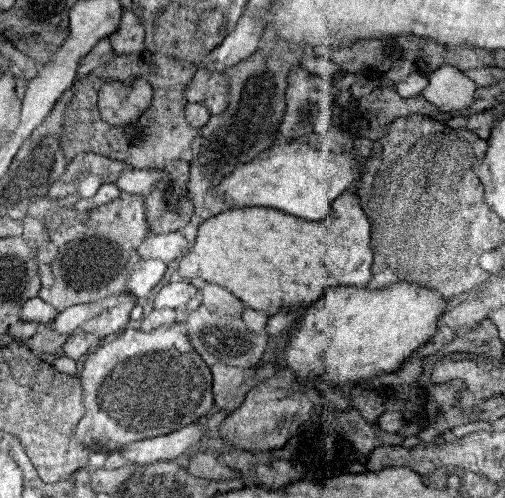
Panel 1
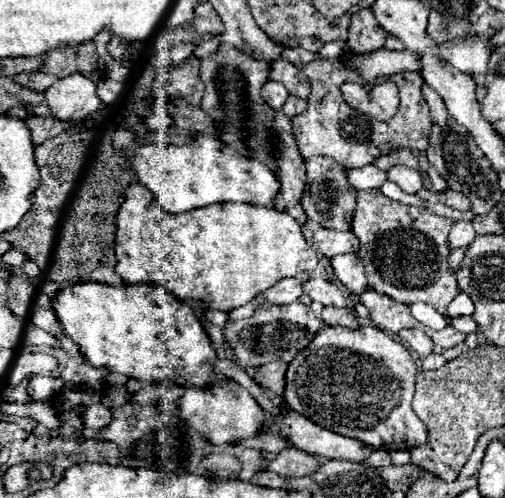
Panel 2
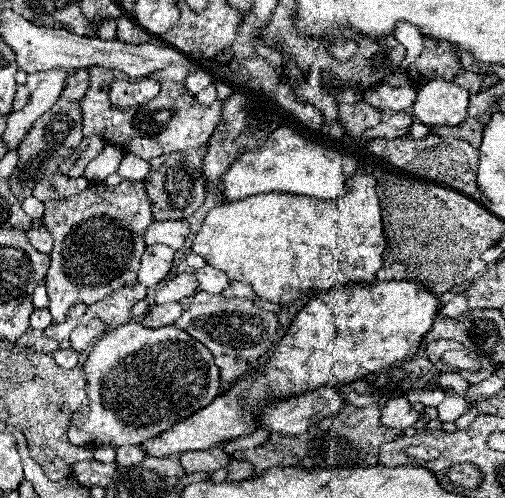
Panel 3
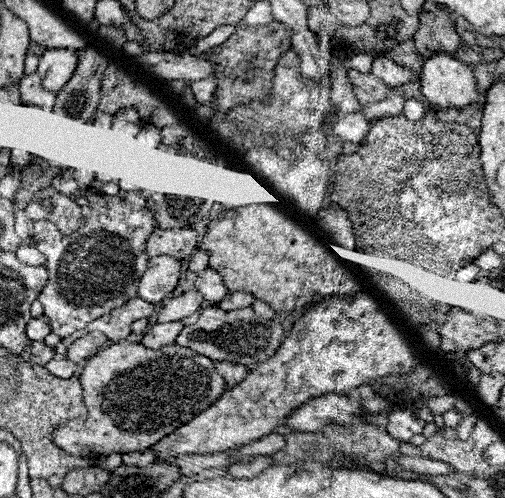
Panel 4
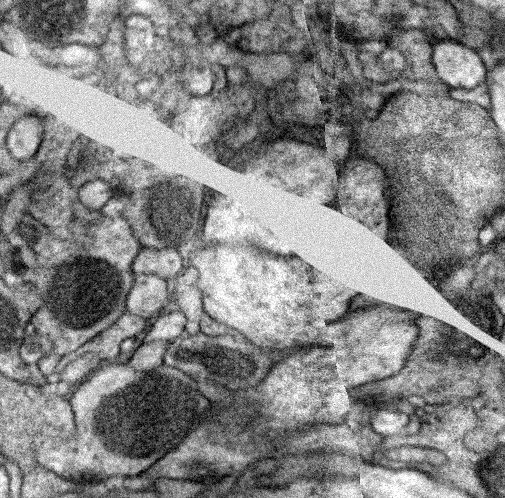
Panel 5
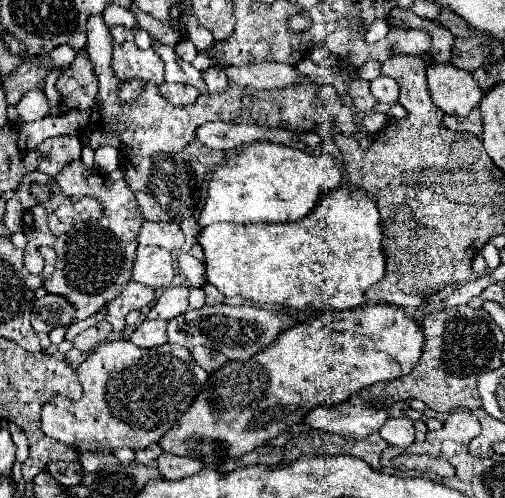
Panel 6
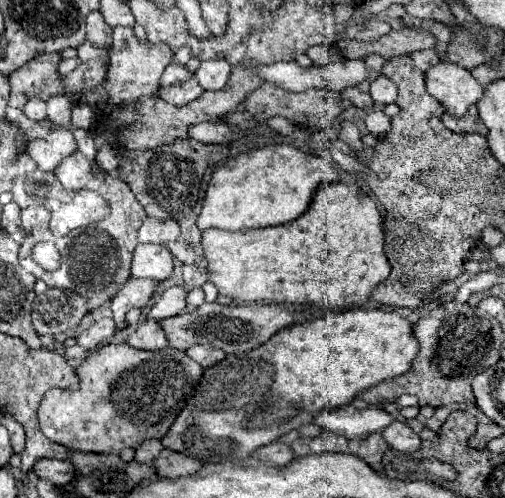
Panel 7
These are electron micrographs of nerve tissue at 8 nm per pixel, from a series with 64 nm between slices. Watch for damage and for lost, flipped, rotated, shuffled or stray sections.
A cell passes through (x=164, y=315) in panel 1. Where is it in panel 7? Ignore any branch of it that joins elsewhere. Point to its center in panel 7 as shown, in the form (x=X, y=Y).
(x=149, y=336)

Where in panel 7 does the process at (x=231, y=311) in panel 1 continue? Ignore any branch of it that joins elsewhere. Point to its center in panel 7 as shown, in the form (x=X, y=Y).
(x=187, y=256)

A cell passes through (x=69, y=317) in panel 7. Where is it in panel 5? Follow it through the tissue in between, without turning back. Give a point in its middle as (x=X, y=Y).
(x=36, y=347)

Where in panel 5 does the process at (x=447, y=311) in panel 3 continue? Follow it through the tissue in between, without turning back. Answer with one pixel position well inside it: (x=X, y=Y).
(x=461, y=279)

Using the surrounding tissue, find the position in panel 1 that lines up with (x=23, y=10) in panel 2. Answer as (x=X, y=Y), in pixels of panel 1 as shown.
(x=495, y=4)

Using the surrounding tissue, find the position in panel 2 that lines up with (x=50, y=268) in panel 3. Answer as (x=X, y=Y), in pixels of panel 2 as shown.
(x=452, y=273)

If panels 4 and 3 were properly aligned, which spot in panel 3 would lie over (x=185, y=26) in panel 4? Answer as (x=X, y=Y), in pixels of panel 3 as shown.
(x=192, y=41)

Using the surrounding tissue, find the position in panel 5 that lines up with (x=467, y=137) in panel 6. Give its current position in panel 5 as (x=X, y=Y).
(x=474, y=108)

